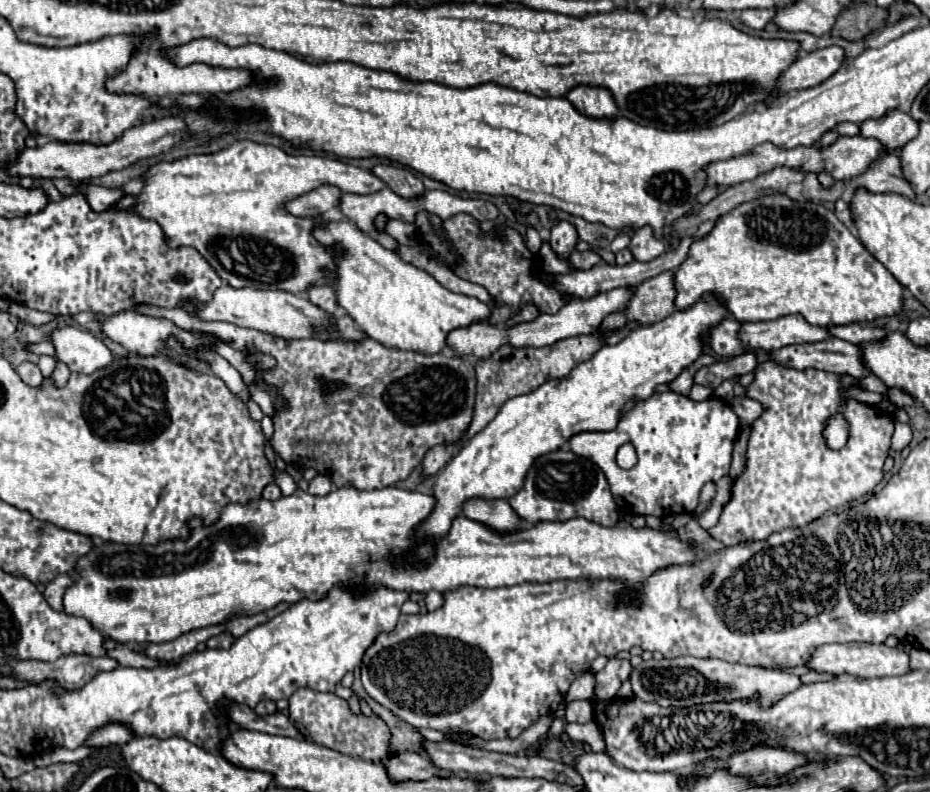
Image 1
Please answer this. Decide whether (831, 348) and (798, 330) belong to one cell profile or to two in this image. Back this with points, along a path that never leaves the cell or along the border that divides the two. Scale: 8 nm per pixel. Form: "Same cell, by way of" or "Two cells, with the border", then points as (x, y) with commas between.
Two cells, with the border (772, 352), (788, 345), (825, 341), (833, 336)

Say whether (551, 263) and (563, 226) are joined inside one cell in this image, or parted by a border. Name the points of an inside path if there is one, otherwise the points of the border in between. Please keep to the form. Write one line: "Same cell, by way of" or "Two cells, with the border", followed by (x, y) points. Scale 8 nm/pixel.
Two cells, with the border (547, 242), (550, 244), (550, 247), (554, 250), (554, 253), (558, 255), (558, 257), (568, 260)

